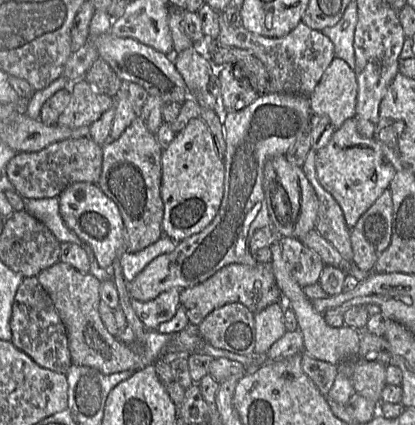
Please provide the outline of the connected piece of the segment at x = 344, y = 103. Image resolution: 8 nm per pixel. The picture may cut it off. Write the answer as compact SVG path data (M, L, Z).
M334 58L309 97L313 114L329 117L336 130L349 118L355 117L358 84L354 69L340 58Z

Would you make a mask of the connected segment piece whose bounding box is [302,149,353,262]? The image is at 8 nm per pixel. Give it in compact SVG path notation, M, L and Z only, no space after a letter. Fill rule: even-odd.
M311 149L302 166L302 169L313 186L318 200L319 209L315 229L329 241L340 255L351 262L353 251L350 240L350 228L345 222L343 211L335 198L324 189L317 178L316 153Z

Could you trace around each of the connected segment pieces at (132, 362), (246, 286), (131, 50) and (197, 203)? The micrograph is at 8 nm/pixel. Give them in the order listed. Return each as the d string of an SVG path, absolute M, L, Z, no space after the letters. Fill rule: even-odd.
M61 261L37 276L50 296L68 335L68 347L73 364L89 366L103 374L138 370L139 355L134 345L128 345L110 334L99 314L101 281L90 273L81 273Z
M257 262L254 266L232 263L218 270L204 282L180 292L180 306L185 308L189 323L193 326L198 326L209 313L228 303L241 303L256 314L281 299L282 293L271 262Z
M110 32L92 37L99 58L106 61L123 83L136 83L142 86L149 95L159 97L163 102L183 104L189 97L187 86L177 71L172 57L168 57L154 48L133 38L121 38Z
M200 116L188 122L187 126L176 133L171 144L162 151L161 198L164 205L162 230L165 236L181 242L182 240L201 232L215 218L224 194L225 163L220 155L215 139Z

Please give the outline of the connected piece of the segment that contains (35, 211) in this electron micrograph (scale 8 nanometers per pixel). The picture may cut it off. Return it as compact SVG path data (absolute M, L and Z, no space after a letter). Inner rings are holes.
M59 198L24 199L25 210L45 224L59 242L71 242L79 245L85 252L93 253L90 246L72 232L63 221Z

